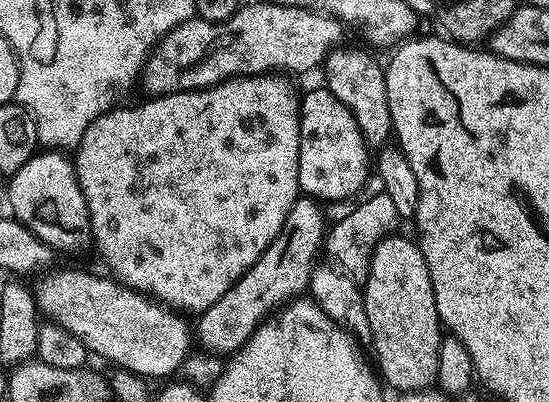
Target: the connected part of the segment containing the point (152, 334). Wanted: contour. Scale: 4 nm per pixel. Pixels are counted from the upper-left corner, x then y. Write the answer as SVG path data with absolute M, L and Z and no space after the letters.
M62 271L44 279L34 294L39 310L61 323L86 345L93 356L102 355L145 377L166 375L185 366L194 347L194 331L179 310L126 287L115 278L103 279L88 271Z

